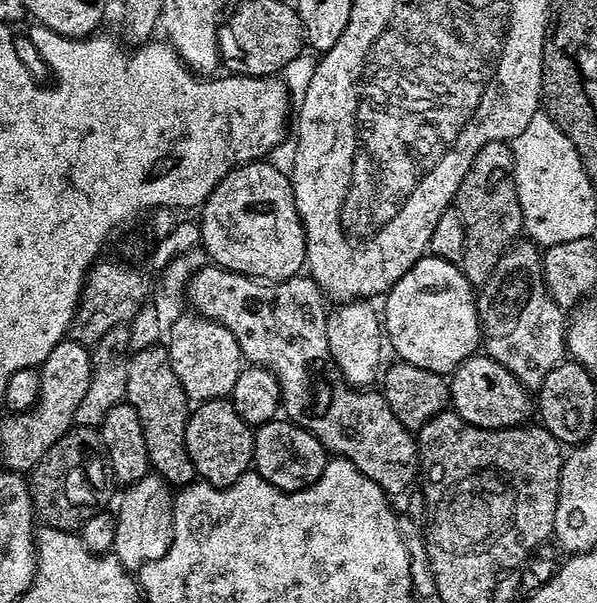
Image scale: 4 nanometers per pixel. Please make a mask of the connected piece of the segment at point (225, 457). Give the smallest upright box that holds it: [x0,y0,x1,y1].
[186,400,253,489]

